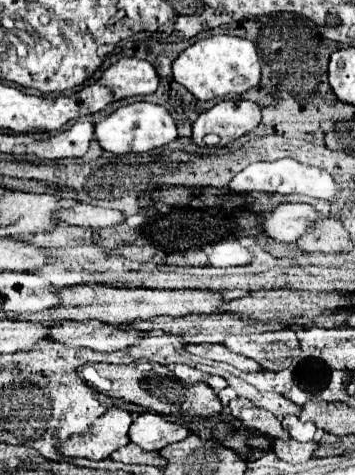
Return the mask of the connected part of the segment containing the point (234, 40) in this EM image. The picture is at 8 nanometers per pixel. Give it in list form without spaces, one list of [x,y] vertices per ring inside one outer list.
[[[213,35],[199,39],[173,61],[173,77],[199,101],[209,101],[213,97],[241,95],[259,85],[261,65],[257,49],[249,39],[231,35]]]

